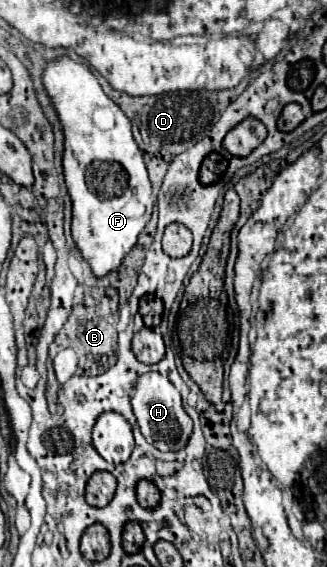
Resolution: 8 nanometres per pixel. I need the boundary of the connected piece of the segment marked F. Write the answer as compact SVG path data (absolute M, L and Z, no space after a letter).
M61 57L47 63L43 71L43 83L53 99L55 111L61 119L65 133L65 153L63 153L63 169L69 197L73 201L73 241L79 247L83 259L89 263L95 277L105 277L107 273L119 269L123 257L137 243L139 233L151 219L153 197L151 197L151 181L145 169L143 153L133 139L129 117L105 95L97 77L83 63L73 61L71 57Z

